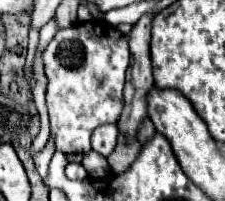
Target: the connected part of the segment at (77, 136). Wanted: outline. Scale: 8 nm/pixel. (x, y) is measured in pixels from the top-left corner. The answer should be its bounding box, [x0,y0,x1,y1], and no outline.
[41,21,131,155]

